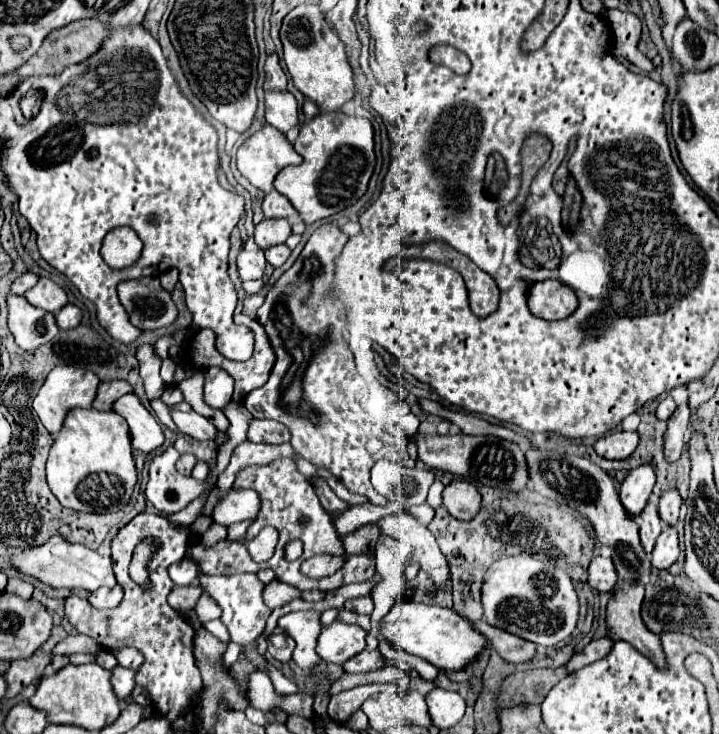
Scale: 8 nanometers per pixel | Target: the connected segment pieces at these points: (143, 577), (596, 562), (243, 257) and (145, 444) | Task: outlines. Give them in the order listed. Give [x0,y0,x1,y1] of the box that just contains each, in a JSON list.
[[130,538,160,588],[588,556,618,592],[236,250,266,282],[114,392,164,452]]

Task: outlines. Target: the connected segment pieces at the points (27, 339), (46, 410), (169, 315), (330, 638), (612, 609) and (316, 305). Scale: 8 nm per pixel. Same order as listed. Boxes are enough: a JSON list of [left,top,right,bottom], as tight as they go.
[[8,296,58,350],[32,364,100,436],[117,278,178,328],[316,622,366,664],[606,584,664,664],[244,224,420,506]]

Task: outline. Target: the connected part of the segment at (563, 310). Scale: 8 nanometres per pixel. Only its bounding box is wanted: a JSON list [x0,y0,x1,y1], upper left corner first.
[528,280,578,320]

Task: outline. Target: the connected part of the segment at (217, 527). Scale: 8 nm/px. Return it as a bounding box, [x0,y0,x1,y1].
[202,522,226,546]

